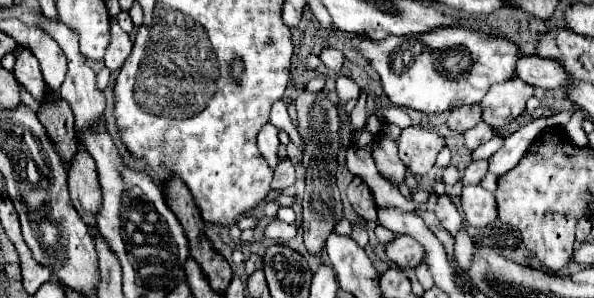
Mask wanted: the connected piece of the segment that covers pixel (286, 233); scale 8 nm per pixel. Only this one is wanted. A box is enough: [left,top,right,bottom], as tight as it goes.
[265,220,297,242]

